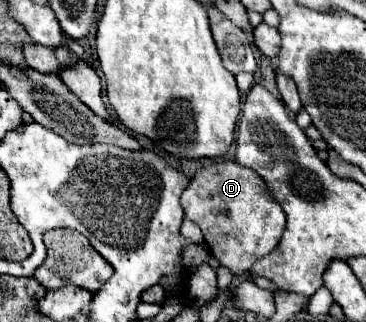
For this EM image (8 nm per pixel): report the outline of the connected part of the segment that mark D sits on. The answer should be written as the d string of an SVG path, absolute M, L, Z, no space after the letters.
M231 159L201 167L183 191L181 205L185 217L201 227L207 249L235 275L249 271L259 257L271 253L285 231L283 207L271 197L267 183L253 169Z

